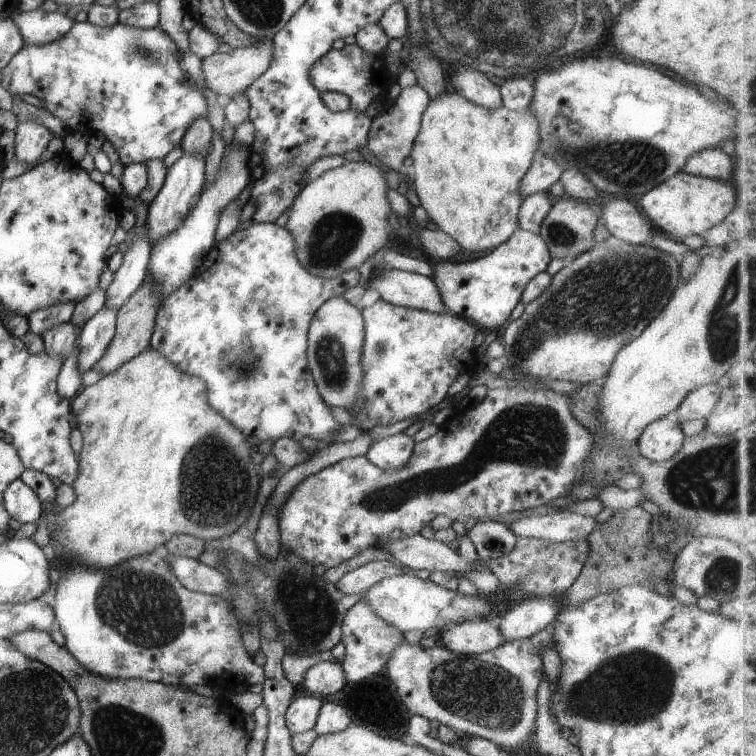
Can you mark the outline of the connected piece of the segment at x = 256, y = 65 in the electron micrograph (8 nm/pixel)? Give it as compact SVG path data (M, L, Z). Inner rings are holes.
M263 39L249 46L231 49L227 53L213 53L201 59L201 72L205 87L215 94L231 97L235 93L244 91L272 61L272 39Z

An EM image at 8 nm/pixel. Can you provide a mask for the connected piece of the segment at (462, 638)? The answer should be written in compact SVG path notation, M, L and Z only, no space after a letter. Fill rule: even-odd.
M483 620L465 621L440 632L439 646L457 655L479 654L499 648L505 642L498 628Z

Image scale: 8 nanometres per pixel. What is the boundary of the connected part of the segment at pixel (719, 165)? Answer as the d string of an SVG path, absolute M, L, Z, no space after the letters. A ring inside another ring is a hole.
M711 147L699 149L688 156L680 168L685 174L711 177L730 182L733 158L727 149Z

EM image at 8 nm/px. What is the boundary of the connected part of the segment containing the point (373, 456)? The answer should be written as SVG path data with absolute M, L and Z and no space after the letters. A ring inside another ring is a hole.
M401 433L373 441L365 456L367 460L382 471L396 471L404 467L410 457L412 438Z

